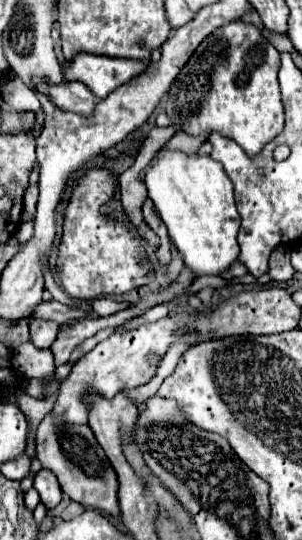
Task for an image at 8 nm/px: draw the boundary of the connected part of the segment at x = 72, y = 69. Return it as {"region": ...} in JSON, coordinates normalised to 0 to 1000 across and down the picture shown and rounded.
{"region":[[[255,98],[228,120],[215,120],[209,139],[222,150],[281,154],[308,176],[348,183],[394,157],[434,150],[480,131],[474,113],[447,109],[368,109],[308,98]]]}

